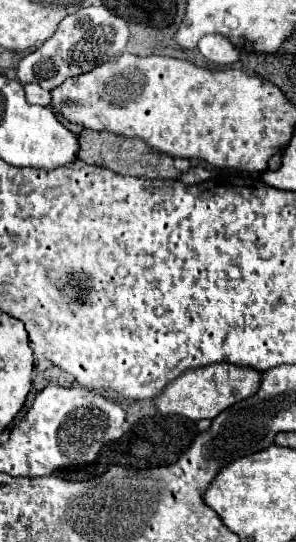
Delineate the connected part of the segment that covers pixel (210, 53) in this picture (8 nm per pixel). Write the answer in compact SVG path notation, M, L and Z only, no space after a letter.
M219 34L203 36L203 40L199 40L199 52L207 60L221 66L229 66L239 60L239 50L235 50L235 46L227 42L225 36L219 36Z

